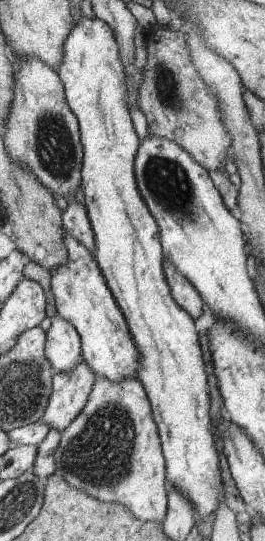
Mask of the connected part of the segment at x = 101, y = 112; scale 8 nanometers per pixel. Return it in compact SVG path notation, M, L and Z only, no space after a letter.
M96 16L92 18L83 17L80 22L74 21L73 27L71 27L67 39L65 39L61 63L59 63L59 67L56 68L56 72L61 78L67 105L69 105L73 115L75 115L78 121L77 130L83 152L80 171L80 176L82 177L81 186L83 187L83 195L85 195L85 207L95 236L94 257L101 268L102 274L108 283L116 304L119 306L121 313L123 313L123 317L125 317L127 327L129 327L131 337L133 337L133 343L137 345L137 351L139 351L139 355L141 355L139 367L137 367L137 378L145 388L145 393L151 402L155 423L158 425L162 452L166 463L166 481L173 483L173 487L179 489L179 491L187 497L189 503L193 503L193 509L197 511L197 518L201 517L201 519L205 519L205 517L209 517L213 511L217 510L223 501L221 499L221 485L223 483L219 481L219 479L222 479L221 467L219 467L219 453L217 453L217 449L215 449L215 439L213 439L214 423L211 423L211 413L209 413L209 409L211 409L211 397L209 397L207 367L205 367L203 351L201 351L201 345L199 345L199 333L197 333L197 329L195 329L194 319L185 309L181 309L181 307L177 305L177 302L173 299L173 295L171 295L171 289L164 273L163 247L161 245L157 221L155 221L155 218L149 211L148 205L145 203L143 197L141 197L135 179L134 161L138 152L138 147L140 146L140 140L139 137L137 137L135 128L133 128L133 121L131 121L129 107L127 107L127 77L125 75L123 63L121 63L119 45L117 45L117 39L115 39L115 35L113 35L112 27L105 20L97 18Z

